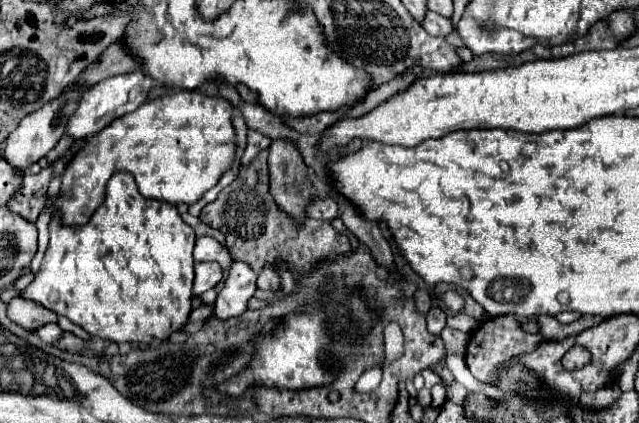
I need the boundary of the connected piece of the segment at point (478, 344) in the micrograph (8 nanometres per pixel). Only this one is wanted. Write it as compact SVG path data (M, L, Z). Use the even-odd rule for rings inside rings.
M513 315L493 317L493 319L487 319L481 327L477 327L471 333L471 341L467 345L465 363L467 363L467 367L469 367L469 371L471 371L471 375L475 379L487 383L487 381L491 381L491 373L495 371L495 367L499 367L503 361L511 359L513 355L519 355L519 353L535 349L535 345L539 345L539 343L543 343L543 337L521 331L519 323L517 323L517 319Z

